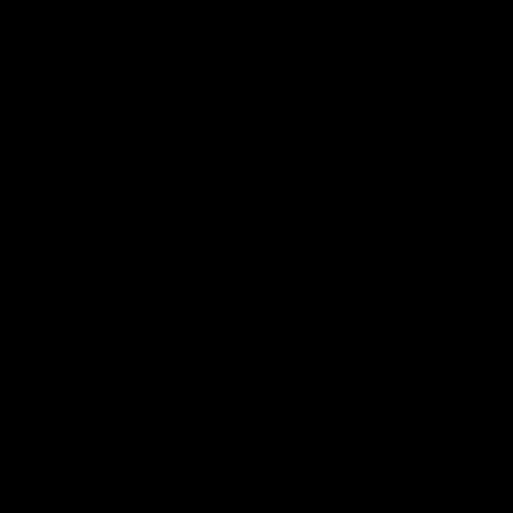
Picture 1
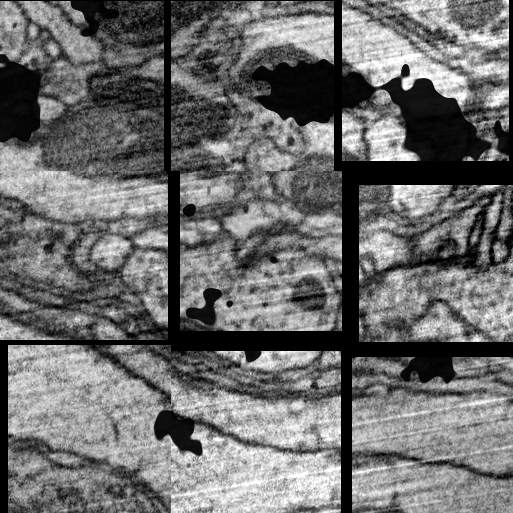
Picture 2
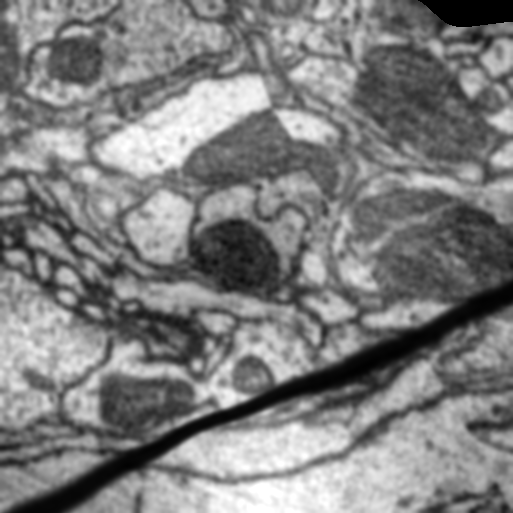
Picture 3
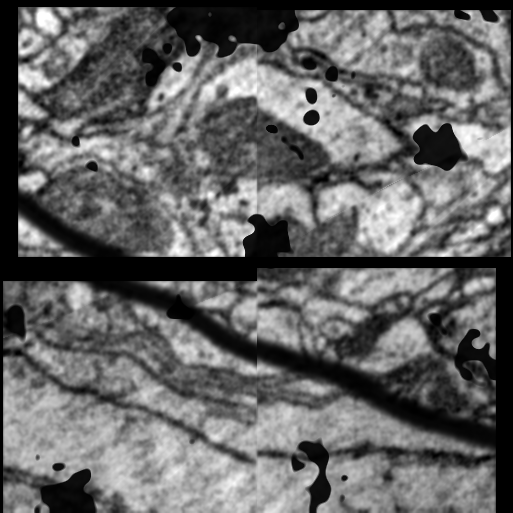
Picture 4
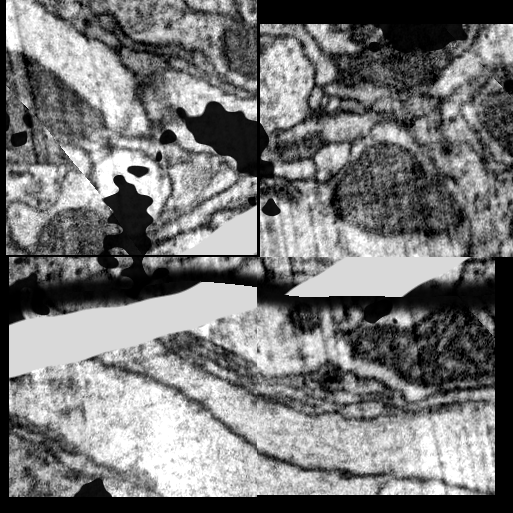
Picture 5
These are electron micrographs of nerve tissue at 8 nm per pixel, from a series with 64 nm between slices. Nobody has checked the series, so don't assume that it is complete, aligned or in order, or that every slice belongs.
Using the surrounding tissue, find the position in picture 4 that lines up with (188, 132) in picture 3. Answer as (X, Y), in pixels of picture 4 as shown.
(328, 126)

